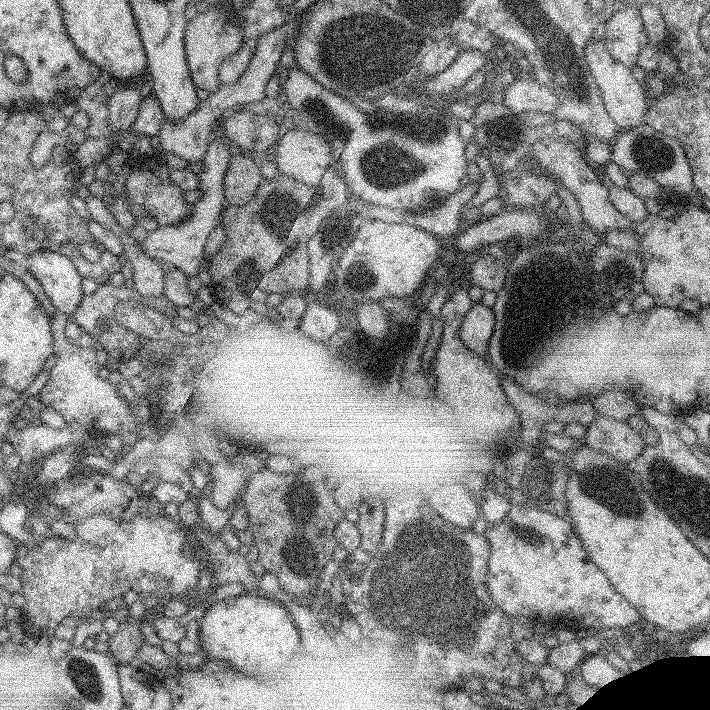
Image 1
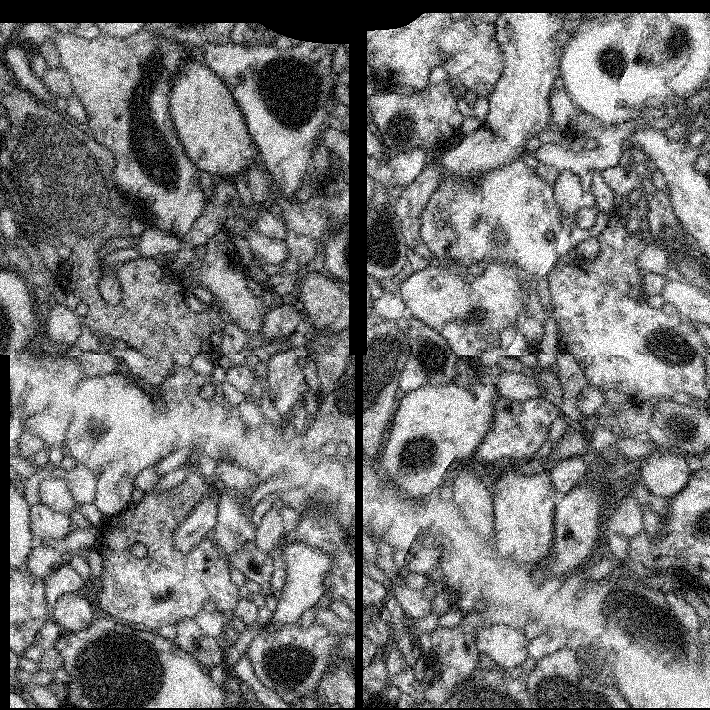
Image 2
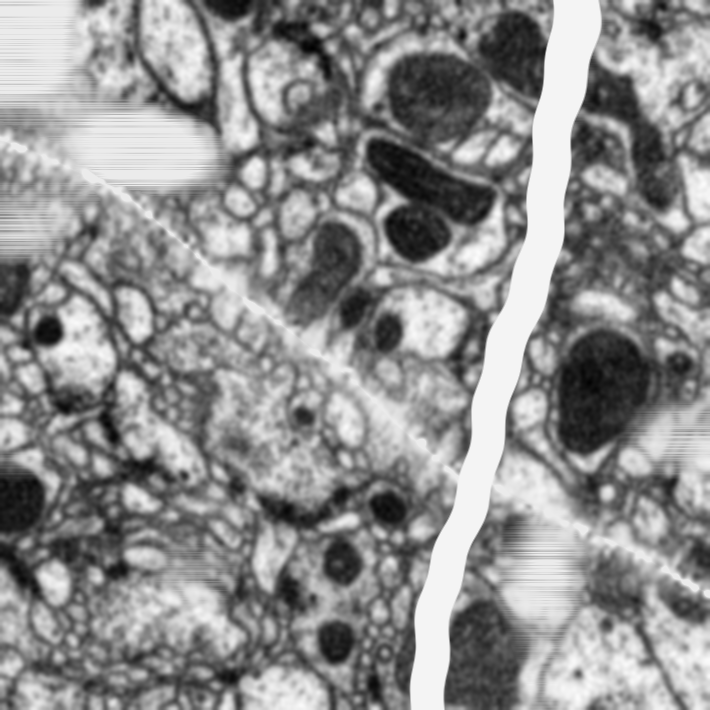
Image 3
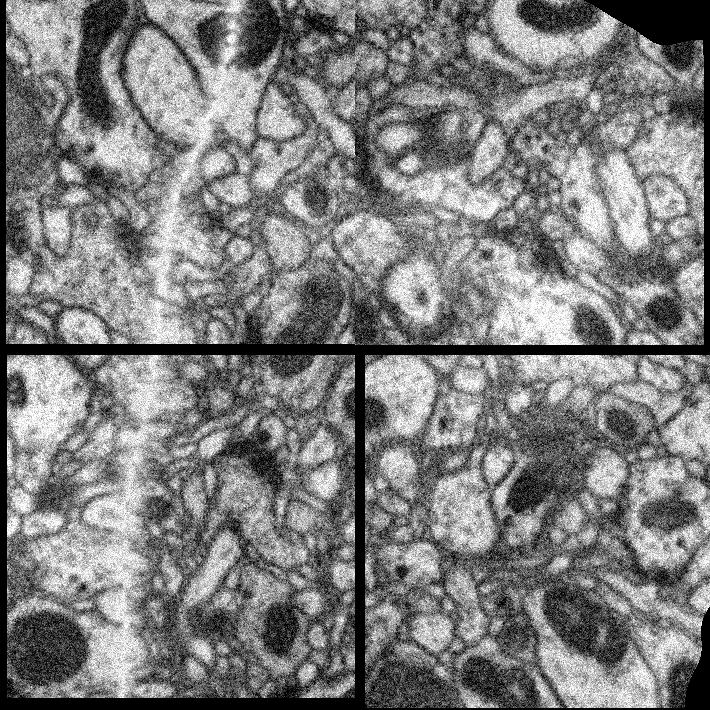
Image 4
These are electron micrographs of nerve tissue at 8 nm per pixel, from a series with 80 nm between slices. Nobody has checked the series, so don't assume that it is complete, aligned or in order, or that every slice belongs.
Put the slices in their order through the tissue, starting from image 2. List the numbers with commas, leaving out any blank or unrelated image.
2, 4, 1, 3

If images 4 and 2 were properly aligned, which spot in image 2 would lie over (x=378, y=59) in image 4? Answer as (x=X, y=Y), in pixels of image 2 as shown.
(x=457, y=113)

